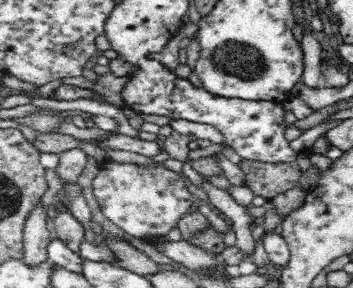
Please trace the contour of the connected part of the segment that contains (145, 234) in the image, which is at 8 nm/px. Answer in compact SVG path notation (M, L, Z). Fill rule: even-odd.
M110 160L100 162L100 169L92 182L92 191L97 199L101 213L125 233L140 239L150 239L151 236L165 236L168 231L177 225L178 219L194 207L191 204L191 195L185 183L177 172L161 168L156 164L115 163Z

